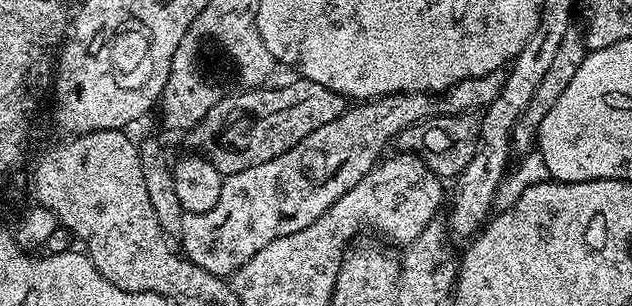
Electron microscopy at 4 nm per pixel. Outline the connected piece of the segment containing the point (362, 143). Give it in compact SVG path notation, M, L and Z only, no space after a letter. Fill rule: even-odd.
M502 67L491 70L489 74L482 75L480 78L462 79L437 96L428 92L399 92L350 106L343 111L341 117L334 118L316 132L309 133L280 157L226 176L223 180L221 196L213 209L206 210L205 213L184 212L182 231L179 236L180 242L183 241L182 252L206 272L220 277L233 275L236 269L259 253L265 245L308 228L313 221L323 216L365 173L372 170L378 162L377 155L402 130L430 117L472 112L492 103L504 88L507 72L508 70Z

